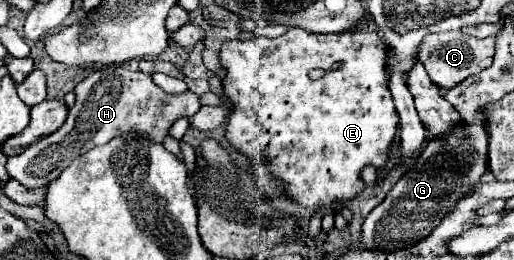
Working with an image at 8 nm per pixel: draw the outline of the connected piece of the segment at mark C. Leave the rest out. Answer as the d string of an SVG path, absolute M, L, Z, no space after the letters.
M460 30L446 32L446 34L432 34L432 36L424 38L424 44L422 44L422 50L420 50L420 62L424 64L432 82L436 86L448 90L448 88L454 88L460 80L488 68L488 64L492 64L494 46L496 46L494 36L480 40L480 38L464 34Z

